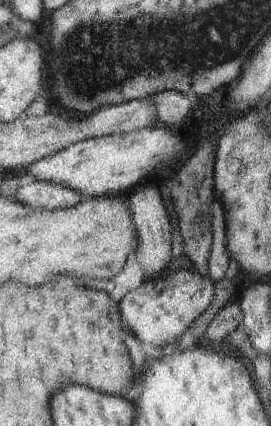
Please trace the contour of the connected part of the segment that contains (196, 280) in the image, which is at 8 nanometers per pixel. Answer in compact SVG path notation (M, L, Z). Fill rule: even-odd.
M181 269L168 277L165 273L145 281L138 289L126 293L118 307L123 323L141 342L165 346L177 341L213 299L211 279L193 269Z

